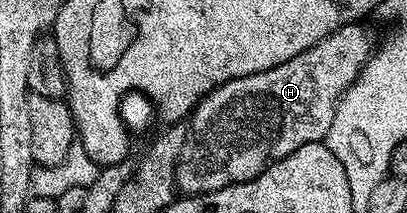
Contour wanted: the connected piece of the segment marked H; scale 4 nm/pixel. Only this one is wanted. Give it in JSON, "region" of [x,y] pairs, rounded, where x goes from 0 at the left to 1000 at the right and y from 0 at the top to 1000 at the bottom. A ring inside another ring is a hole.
{"region":[[[889,103],[848,117],[779,192],[749,249],[700,286],[700,305],[545,390],[489,469],[464,545],[452,690],[432,765],[432,883],[450,915],[501,915],[568,859],[600,859],[639,822],[658,765],[695,746],[740,700],[740,681],[796,667],[843,441],[914,268],[912,164],[892,122]]]}

